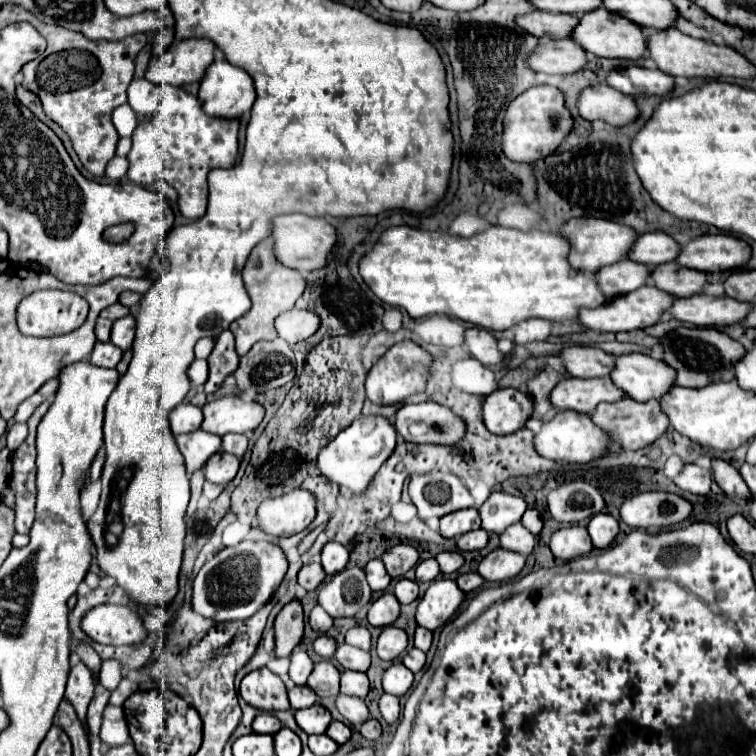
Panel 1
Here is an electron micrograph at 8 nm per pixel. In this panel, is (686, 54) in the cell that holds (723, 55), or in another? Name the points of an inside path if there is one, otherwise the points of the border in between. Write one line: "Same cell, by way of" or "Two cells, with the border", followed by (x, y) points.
Same cell, by way of (705, 56)

